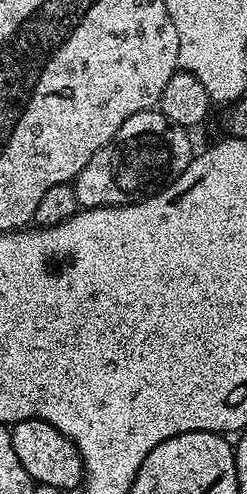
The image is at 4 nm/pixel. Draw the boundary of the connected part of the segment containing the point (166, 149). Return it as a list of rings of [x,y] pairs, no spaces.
[[[158,109],[134,113],[122,121],[122,129],[77,173],[74,180],[76,201],[81,208],[121,207],[138,203],[173,183],[190,165],[194,148],[187,130],[172,123]]]

